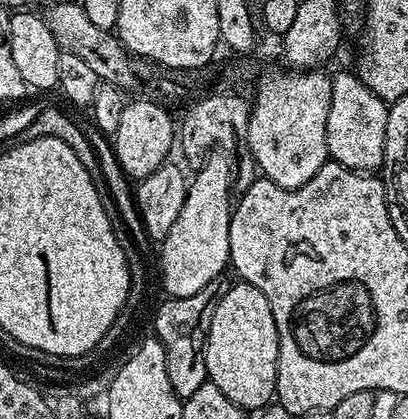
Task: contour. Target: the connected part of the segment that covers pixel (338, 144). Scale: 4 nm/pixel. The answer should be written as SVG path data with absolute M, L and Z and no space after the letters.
M355 72L335 74L330 93L330 116L326 119L326 147L329 158L355 173L369 175L384 164L386 119L389 106Z

